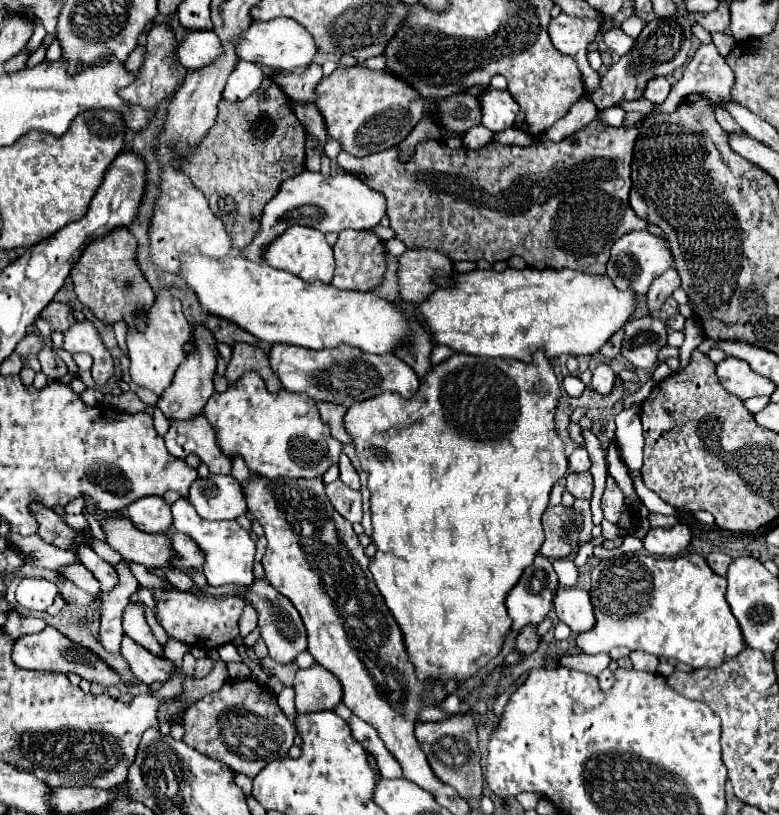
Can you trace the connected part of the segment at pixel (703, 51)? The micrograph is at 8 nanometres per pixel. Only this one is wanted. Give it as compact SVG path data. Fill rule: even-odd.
M713 43L708 44L708 46L702 44L702 46L698 48L698 52L694 54L694 58L690 60L690 64L686 66L684 76L672 86L672 90L670 90L670 94L668 94L668 100L666 100L664 104L660 104L652 114L670 114L670 112L674 112L674 110L680 106L682 98L688 96L688 94L694 94L694 92L706 96L706 98L712 100L716 106L724 108L724 104L732 100L732 96L730 96L732 84L734 84L734 72L732 72L732 68L726 64L726 60L718 54L716 46L714 46Z

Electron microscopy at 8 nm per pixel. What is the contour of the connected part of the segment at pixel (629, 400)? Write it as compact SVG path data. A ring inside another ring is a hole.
M650 378L637 392L628 396L623 402L623 408L629 408L634 403L641 403L644 401L656 384L652 379L653 378Z

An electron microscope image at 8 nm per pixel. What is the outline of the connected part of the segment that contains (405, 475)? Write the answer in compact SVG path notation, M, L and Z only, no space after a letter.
M536 352L532 362L520 364L518 360L488 360L480 356L468 354L452 354L442 364L434 366L428 376L422 378L422 384L416 396L404 400L396 392L384 392L376 398L356 402L346 412L346 430L354 440L356 454L362 462L362 468L368 472L368 488L370 488L370 510L372 510L372 542L376 544L376 556L370 564L370 572L374 574L376 586L384 596L392 616L400 624L404 634L404 642L408 648L410 662L416 666L418 678L440 678L448 682L450 678L466 680L484 668L502 648L506 634L510 632L512 618L506 612L504 600L514 584L520 580L526 566L530 566L544 542L542 532L542 514L548 506L552 486L568 474L568 462L564 454L564 444L554 430L554 412L560 400L560 384L552 370L550 360L544 352Z

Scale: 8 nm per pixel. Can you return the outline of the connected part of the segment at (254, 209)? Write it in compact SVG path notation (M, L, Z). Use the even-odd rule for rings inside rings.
M266 78L246 100L220 102L216 124L200 148L188 156L182 170L204 192L210 210L224 222L234 250L242 250L254 240L264 204L276 196L280 184L304 172L304 144L306 130L274 80Z

